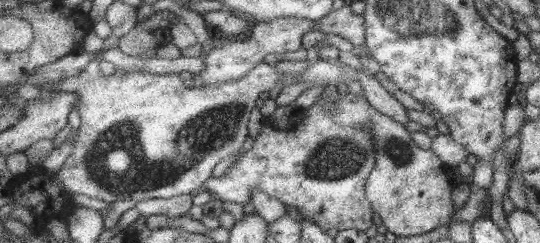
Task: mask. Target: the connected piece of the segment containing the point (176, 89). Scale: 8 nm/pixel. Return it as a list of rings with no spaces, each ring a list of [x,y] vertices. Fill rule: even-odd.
[[[96,51],[78,74],[58,81],[53,88],[77,95],[75,106],[80,119],[70,154],[56,174],[59,183],[71,194],[84,194],[109,203],[170,198],[202,188],[216,164],[235,154],[246,140],[246,123],[254,100],[278,87],[276,80],[283,74],[274,71],[273,65],[261,62],[240,80],[208,88],[199,85],[187,88],[178,73],[115,70],[112,75],[98,74],[98,58],[100,53]]]

